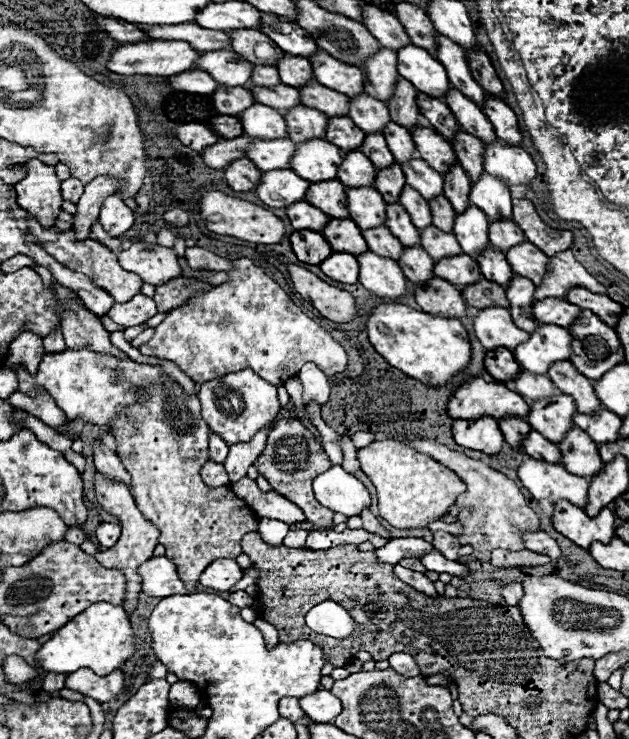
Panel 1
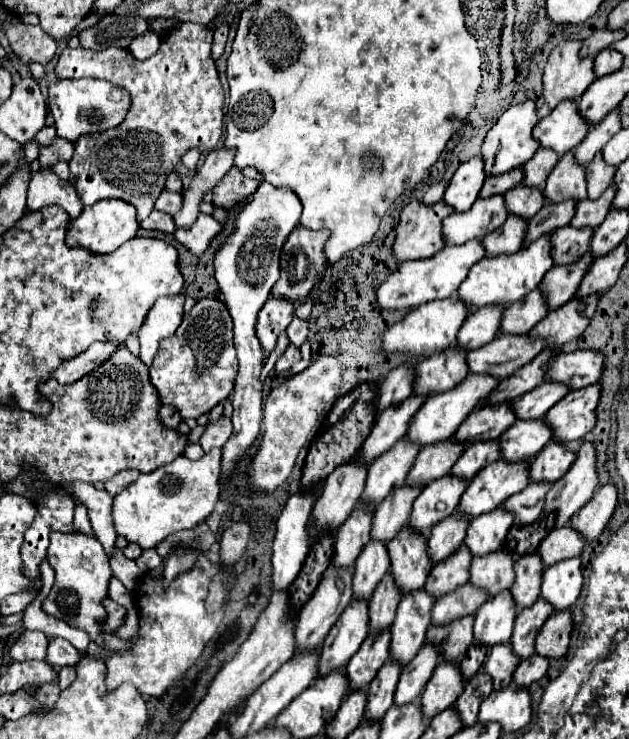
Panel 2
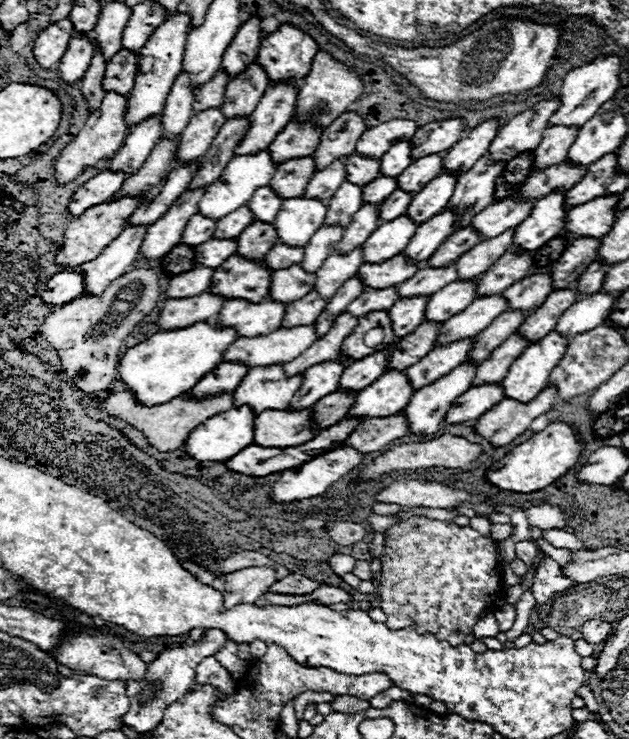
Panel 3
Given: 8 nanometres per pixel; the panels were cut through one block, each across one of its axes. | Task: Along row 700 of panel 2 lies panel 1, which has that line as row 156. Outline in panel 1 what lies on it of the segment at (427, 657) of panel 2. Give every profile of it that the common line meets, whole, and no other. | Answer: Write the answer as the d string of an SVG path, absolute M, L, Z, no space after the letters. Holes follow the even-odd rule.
M388 122L388 126L384 128L384 136L386 136L388 148L394 154L396 162L402 164L402 162L408 162L410 158L414 158L416 148L414 148L412 136L410 136L410 132L406 128L396 126L394 122Z

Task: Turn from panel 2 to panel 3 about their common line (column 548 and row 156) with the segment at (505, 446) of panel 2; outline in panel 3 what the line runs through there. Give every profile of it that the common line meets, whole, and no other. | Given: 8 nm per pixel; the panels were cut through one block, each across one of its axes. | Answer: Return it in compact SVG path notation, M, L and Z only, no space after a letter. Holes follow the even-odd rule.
M434 154L434 156L422 158L422 160L416 160L396 178L398 190L418 194L440 172L442 172L442 154Z

